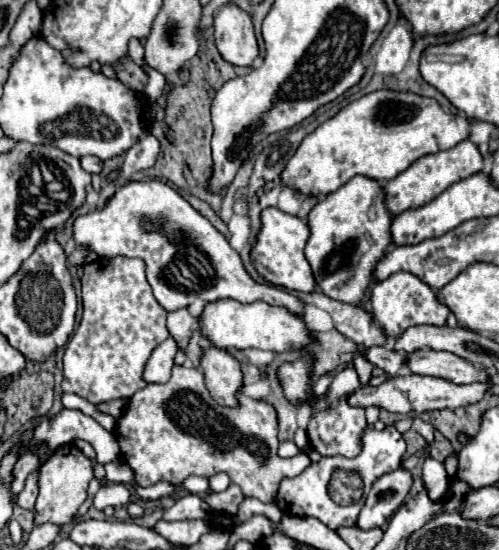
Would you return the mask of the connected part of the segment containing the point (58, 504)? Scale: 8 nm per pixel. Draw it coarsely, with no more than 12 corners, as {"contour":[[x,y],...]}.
{"contour":[[74,444],[40,468],[34,526],[72,522],[94,478]]}

